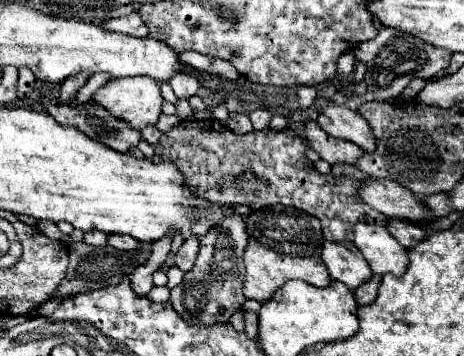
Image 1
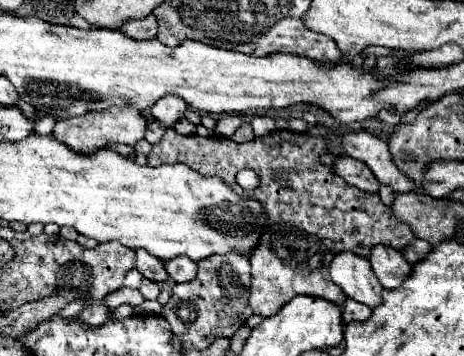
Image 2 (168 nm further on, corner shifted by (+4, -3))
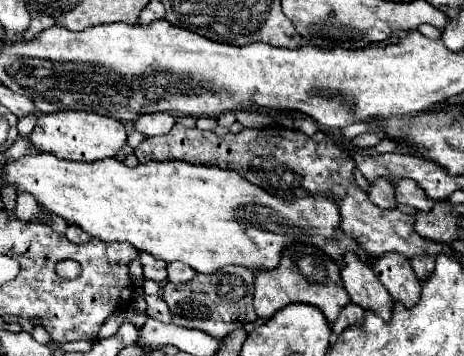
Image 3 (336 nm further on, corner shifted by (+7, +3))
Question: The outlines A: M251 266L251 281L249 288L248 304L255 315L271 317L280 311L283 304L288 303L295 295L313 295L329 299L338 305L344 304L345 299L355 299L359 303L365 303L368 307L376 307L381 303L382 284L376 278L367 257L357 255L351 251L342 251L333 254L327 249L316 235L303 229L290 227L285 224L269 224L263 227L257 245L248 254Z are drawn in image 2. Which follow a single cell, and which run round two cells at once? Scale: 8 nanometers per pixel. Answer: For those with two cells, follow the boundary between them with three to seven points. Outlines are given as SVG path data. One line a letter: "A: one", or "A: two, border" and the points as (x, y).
A: two, border (333, 254), (327, 266), (328, 277), (347, 296)

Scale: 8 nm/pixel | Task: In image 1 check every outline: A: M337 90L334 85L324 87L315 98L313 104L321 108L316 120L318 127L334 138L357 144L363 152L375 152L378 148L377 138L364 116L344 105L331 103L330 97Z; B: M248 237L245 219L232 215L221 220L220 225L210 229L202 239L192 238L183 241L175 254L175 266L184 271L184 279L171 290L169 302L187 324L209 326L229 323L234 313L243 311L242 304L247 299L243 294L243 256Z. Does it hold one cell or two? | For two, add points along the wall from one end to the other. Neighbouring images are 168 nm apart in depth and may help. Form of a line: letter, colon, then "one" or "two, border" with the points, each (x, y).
A: one
B: two, border (198, 240), (195, 262), (190, 270), (184, 272)

